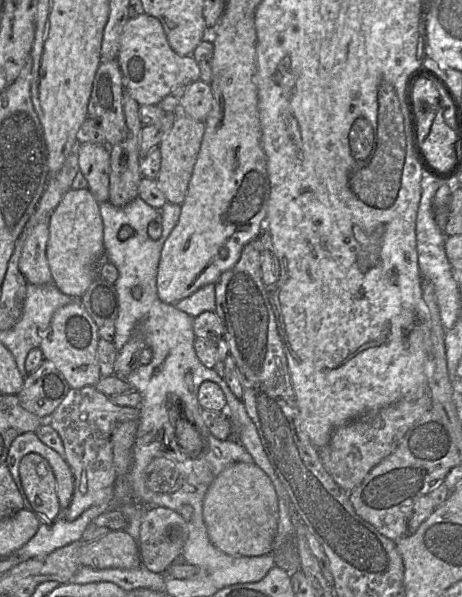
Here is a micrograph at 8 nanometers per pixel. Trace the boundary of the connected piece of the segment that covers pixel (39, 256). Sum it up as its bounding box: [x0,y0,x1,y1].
[19,221,53,285]

